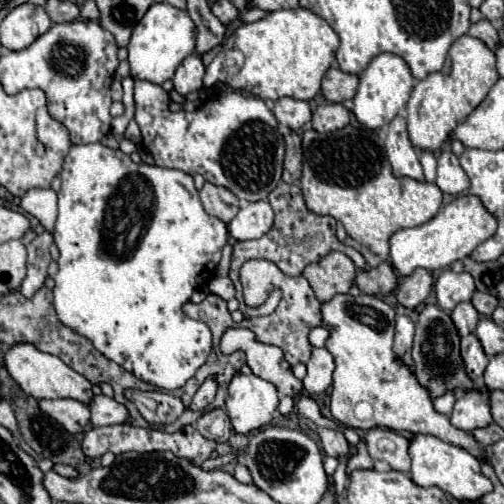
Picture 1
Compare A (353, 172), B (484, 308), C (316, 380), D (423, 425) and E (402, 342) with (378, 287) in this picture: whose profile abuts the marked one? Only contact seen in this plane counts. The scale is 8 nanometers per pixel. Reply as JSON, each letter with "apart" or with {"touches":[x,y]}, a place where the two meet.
{"A":{"touches":[378,265]},"B":"apart","C":"apart","D":{"touches":[369,294]},"E":"apart"}

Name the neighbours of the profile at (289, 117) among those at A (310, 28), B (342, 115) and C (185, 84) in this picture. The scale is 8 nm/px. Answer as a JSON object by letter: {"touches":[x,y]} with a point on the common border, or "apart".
{"A":{"touches":[292,98]},"B":{"touches":[311,116]},"C":"apart"}

